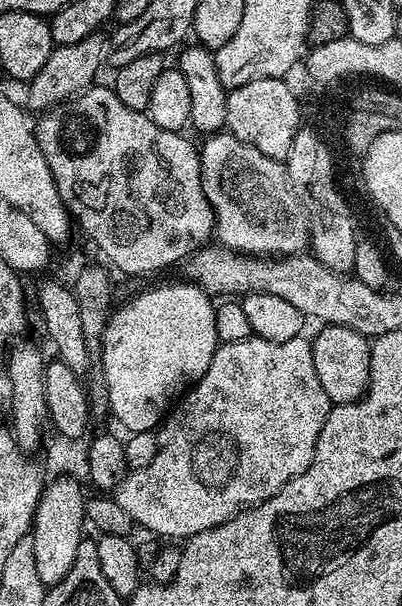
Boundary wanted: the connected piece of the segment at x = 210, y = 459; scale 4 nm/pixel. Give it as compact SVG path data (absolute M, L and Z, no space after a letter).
M251 335L238 342L219 344L217 351L213 353L208 371L181 396L181 399L169 410L169 413L159 424L156 431L156 454L152 457L152 462L148 463L147 467L127 472L126 476L115 485L112 497L130 515L132 521L139 528L142 526L150 530L147 532L155 536L166 537L164 539L178 539L174 537L189 539L194 537L200 531L219 526L220 523L227 522L228 519L243 510L250 509L252 506L266 501L276 491L282 489L286 483L290 482L292 478L301 475L311 465L311 459L314 457L315 441L319 437L320 428L324 425L324 419L330 414L331 408L324 387L320 386L320 379L316 376L315 363L312 362L311 340L307 336L288 339L287 342L283 343L272 343L270 340Z

